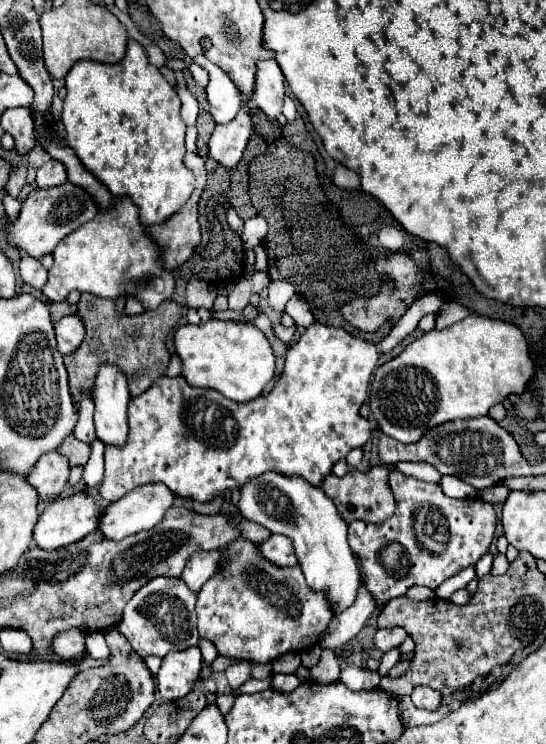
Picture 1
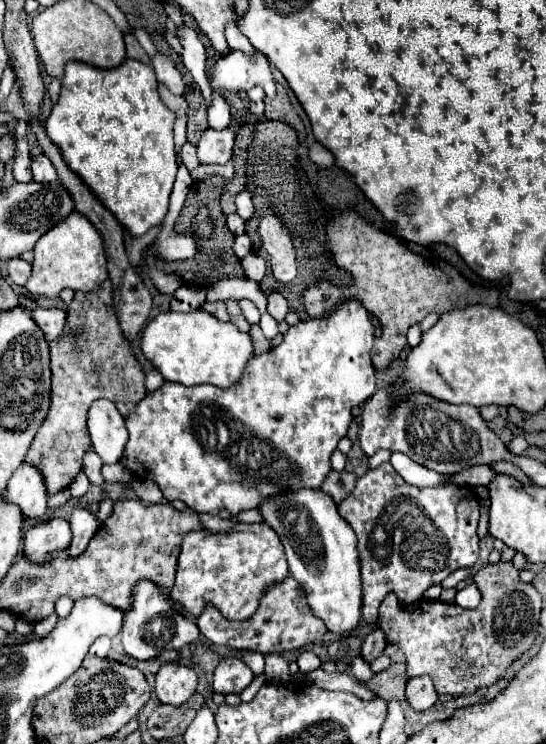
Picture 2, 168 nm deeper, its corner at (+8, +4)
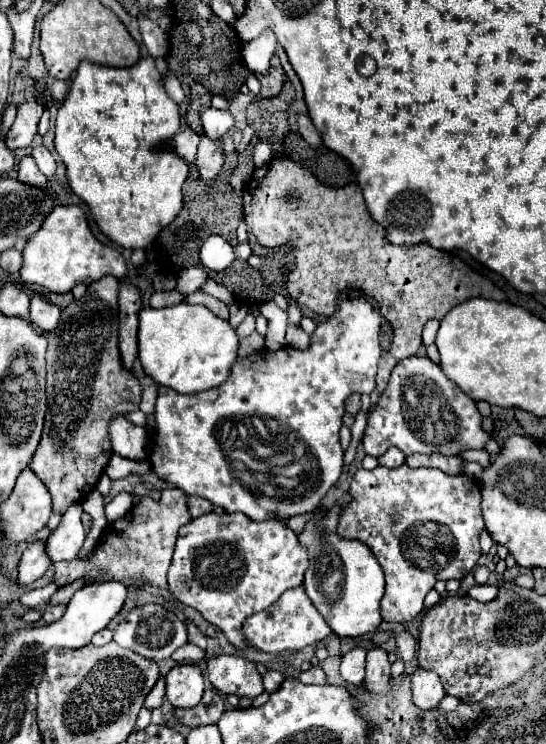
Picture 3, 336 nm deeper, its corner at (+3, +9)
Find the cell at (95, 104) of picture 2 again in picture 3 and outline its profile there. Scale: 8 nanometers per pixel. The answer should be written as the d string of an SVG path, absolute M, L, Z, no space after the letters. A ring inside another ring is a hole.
M140 58L140 62L136 66L132 66L132 68L110 68L110 66L90 64L90 62L82 62L78 66L76 76L72 78L72 84L70 84L70 92L68 92L68 96L62 102L62 108L58 110L56 140L54 140L54 144L56 144L58 156L62 158L62 162L66 166L66 178L68 178L68 184L70 184L72 192L76 196L80 196L90 206L90 212L92 212L92 218L98 224L98 230L104 236L108 236L114 244L118 244L122 248L130 248L130 250L134 250L134 248L146 248L146 246L150 246L156 240L158 232L162 228L166 228L176 218L176 214L180 212L180 208L182 208L182 184L188 178L188 164L184 162L184 158L180 158L172 150L172 138L176 136L178 128L180 128L178 104L164 92L162 76L156 70L156 64L154 64L152 58Z

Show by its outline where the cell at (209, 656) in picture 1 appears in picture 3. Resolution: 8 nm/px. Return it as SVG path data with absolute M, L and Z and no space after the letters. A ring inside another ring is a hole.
M220 654L206 662L208 678L212 686L222 694L236 694L256 698L264 692L262 676L256 670L256 664L242 656Z

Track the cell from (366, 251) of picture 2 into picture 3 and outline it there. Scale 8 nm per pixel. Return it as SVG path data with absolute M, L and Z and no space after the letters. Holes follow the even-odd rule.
M274 158L244 184L244 222L250 234L256 236L260 246L278 248L286 246L294 252L294 268L288 274L286 290L290 298L316 314L330 316L338 308L338 294L342 290L362 290L368 298L378 302L380 314L392 324L394 338L386 354L386 378L394 364L402 358L416 356L422 346L422 328L426 320L442 320L454 306L470 298L506 300L506 294L496 288L488 278L466 268L460 258L450 252L436 250L432 246L394 246L384 238L384 228L372 220L364 206L362 190L356 184L344 188L328 188L316 180L316 176L292 158Z

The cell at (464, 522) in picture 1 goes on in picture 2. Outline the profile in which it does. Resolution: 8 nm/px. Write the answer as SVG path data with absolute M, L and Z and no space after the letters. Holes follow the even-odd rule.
M383 463L379 465L377 469L369 469L363 477L357 479L357 485L355 485L355 491L353 491L353 507L351 507L351 495L339 505L339 513L341 517L353 527L353 531L357 533L357 551L359 551L359 561L361 561L361 587L363 587L363 621L367 623L375 623L377 621L377 609L379 609L379 603L383 601L383 597L393 591L397 593L397 597L403 601L403 603L417 603L421 599L421 595L433 587L433 585L439 585L449 573L453 573L455 569L459 567L473 567L473 563L479 559L479 535L477 535L477 521L479 521L479 499L475 495L475 489L471 487L461 487L461 485L443 485L443 487L425 487L425 489L419 489L419 487L413 487L409 483L403 481L403 477L391 467L391 463Z

